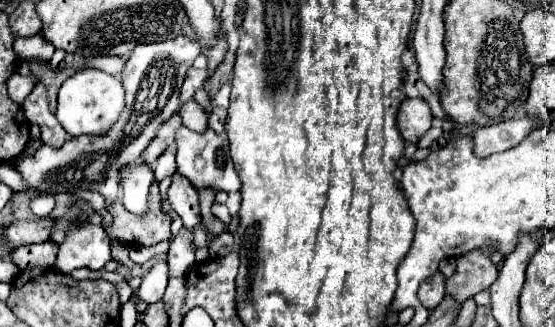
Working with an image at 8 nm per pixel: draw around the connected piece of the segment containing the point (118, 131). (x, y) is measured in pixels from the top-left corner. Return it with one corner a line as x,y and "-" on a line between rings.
185,36
137,46
121,74
125,88
125,108
119,120
105,136
77,136
69,138
59,150
41,146
33,158
23,156
17,170
29,182
31,192
57,194
81,188
101,192
107,202
115,200
119,196
119,172
141,156
159,126
175,114
179,108
179,88
183,84
185,72
197,56
199,44

